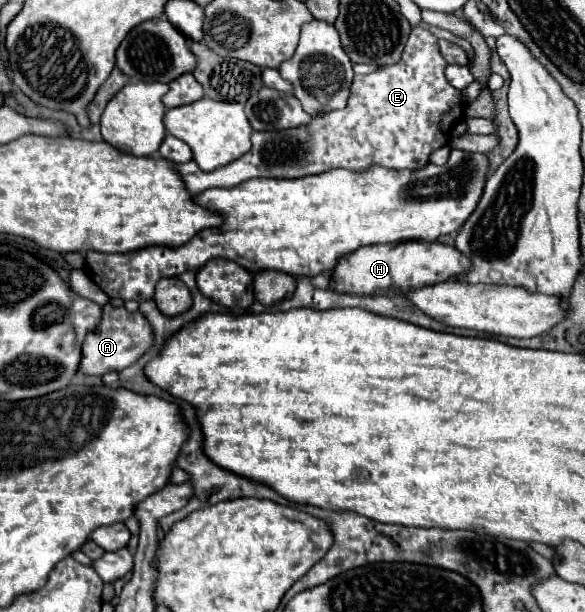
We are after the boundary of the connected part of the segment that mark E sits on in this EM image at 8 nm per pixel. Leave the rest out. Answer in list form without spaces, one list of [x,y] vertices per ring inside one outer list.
[[[414,28],[406,46],[404,46],[404,52],[402,52],[402,60],[398,64],[392,64],[392,66],[384,66],[380,68],[378,72],[374,74],[368,74],[368,76],[354,76],[354,82],[352,82],[352,90],[350,90],[350,98],[348,98],[348,106],[344,110],[332,110],[328,114],[322,114],[322,118],[312,118],[312,122],[308,126],[300,126],[300,128],[292,128],[292,130],[282,130],[282,132],[252,132],[252,148],[248,154],[244,154],[242,158],[226,164],[224,168],[216,168],[212,172],[204,172],[196,166],[196,162],[186,162],[186,164],[174,164],[174,170],[180,174],[182,182],[184,182],[184,188],[190,192],[190,194],[200,194],[208,188],[234,188],[250,178],[302,178],[302,176],[310,176],[310,174],[322,174],[322,172],[328,172],[328,170],[334,170],[334,168],[346,168],[346,170],[352,170],[352,172],[364,172],[368,170],[370,166],[378,164],[378,166],[386,166],[386,168],[392,168],[392,170],[418,170],[422,166],[428,164],[428,156],[442,148],[446,142],[448,142],[448,134],[452,130],[452,126],[456,124],[456,120],[462,118],[464,114],[464,100],[460,96],[460,92],[456,92],[456,88],[452,88],[448,84],[448,80],[444,78],[444,68],[448,64],[444,62],[438,46],[436,46],[436,36],[430,34],[428,30],[424,28]]]

